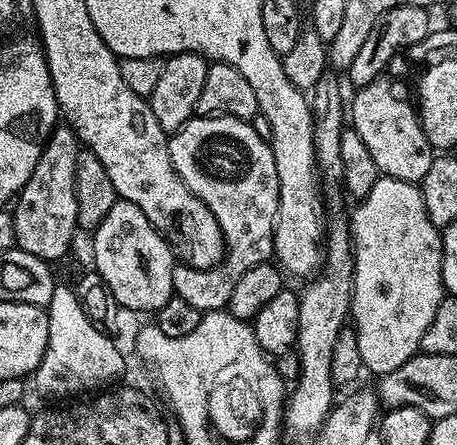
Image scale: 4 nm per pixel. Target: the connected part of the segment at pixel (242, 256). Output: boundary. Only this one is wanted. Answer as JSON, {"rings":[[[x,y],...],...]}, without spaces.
{"rings":[[[204,115],[192,117],[181,130],[168,138],[169,157],[181,177],[197,198],[203,202],[217,217],[217,225],[221,225],[225,254],[216,267],[197,269],[186,265],[176,265],[173,269],[174,298],[189,301],[193,309],[204,313],[222,311],[227,307],[229,297],[233,297],[233,285],[241,281],[244,273],[249,273],[253,265],[268,262],[275,254],[275,218],[277,217],[277,201],[279,186],[277,185],[277,165],[273,161],[271,144],[251,128],[245,119],[234,119],[228,115]]]}

